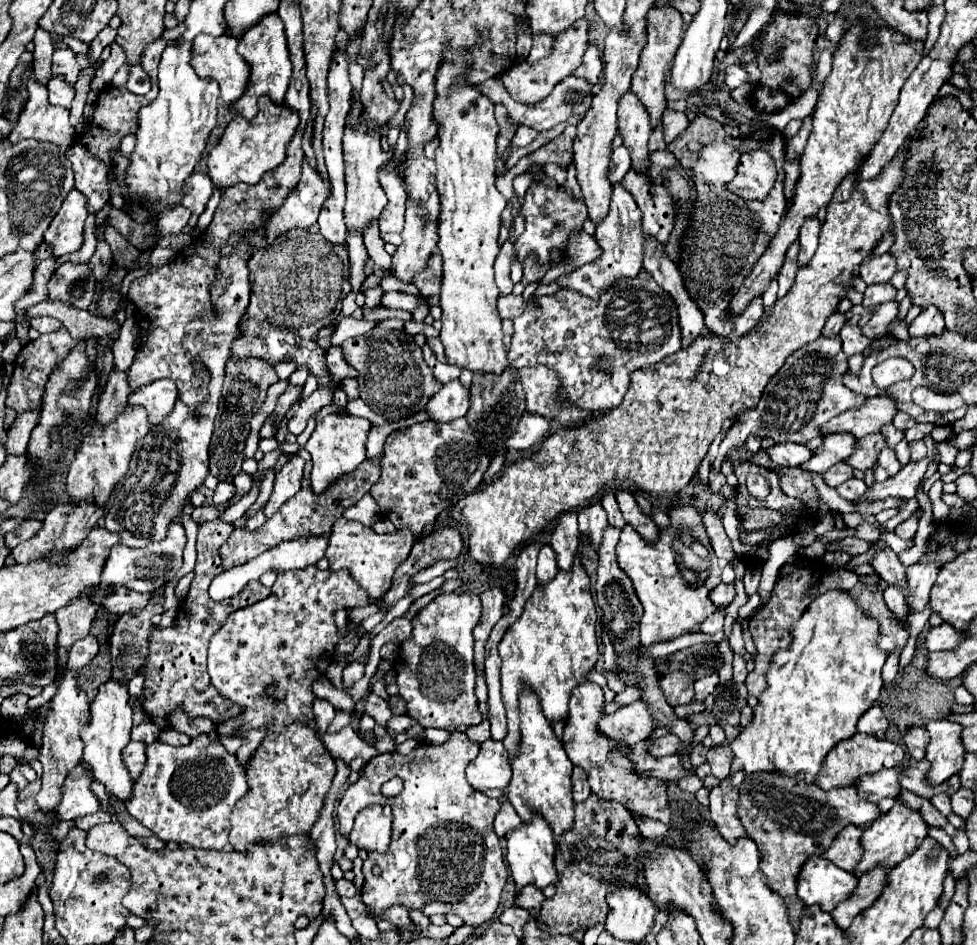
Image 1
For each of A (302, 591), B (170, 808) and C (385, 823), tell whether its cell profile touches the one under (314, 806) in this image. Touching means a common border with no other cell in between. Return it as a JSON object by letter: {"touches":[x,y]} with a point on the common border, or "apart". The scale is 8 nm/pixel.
{"A":{"touches":[278,731]},"B":{"touches":[236,803]},"C":"apart"}

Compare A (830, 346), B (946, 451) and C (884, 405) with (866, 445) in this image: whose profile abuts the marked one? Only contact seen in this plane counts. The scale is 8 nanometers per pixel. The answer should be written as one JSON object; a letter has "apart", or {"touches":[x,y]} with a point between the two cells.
{"A":"apart","B":"apart","C":{"touches":[868,434]}}

